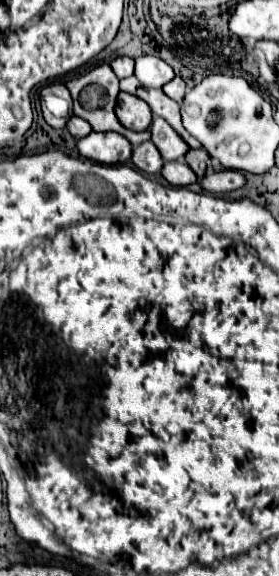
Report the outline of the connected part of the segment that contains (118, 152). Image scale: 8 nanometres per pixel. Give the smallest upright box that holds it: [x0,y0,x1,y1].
[77,133,131,165]

